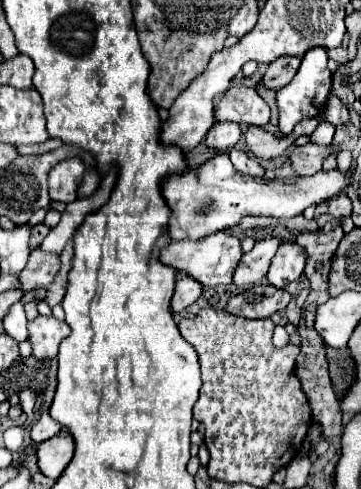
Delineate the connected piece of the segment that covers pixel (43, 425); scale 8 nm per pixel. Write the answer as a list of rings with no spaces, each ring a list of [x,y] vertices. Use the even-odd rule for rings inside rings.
[[[41,413],[39,421],[31,427],[31,433],[29,433],[31,445],[33,445],[33,447],[39,445],[39,443],[55,437],[59,431],[61,431],[61,425],[59,425],[55,419],[51,419],[49,413]]]

